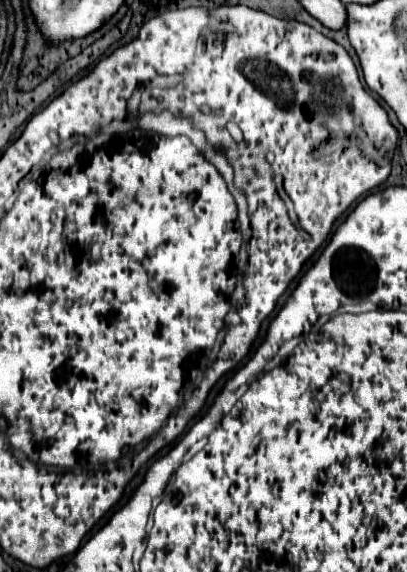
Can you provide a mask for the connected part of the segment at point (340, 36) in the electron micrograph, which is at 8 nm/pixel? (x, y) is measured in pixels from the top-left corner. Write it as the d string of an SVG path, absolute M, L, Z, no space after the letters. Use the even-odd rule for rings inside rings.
M322 26L322 29L323 29L323 31L321 31L321 33L323 33L326 37L328 37L330 39L333 39L338 44L342 45L346 49L346 51L349 53L349 55L351 55L351 58L353 59L353 62L355 63L355 66L357 67L360 81L364 85L366 85L358 56L350 44L346 30L342 29L339 31L334 31L334 30L330 30L324 26Z

